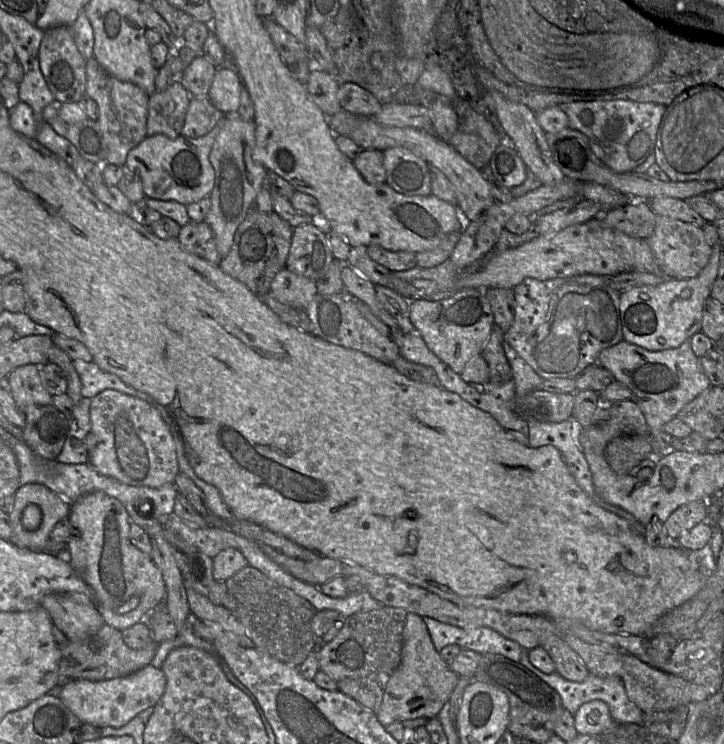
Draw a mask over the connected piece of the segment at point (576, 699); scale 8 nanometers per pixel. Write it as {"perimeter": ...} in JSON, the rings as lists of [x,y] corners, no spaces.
{"perimeter":[[[524,650],[521,654],[520,664],[532,671],[548,686],[554,689],[560,696],[562,706],[565,710],[570,712],[573,716],[578,709],[585,703],[594,700],[604,701],[610,709],[610,714],[616,724],[637,724],[644,725],[645,713],[633,703],[627,696],[625,686],[621,678],[617,676],[599,677],[589,673],[583,682],[572,682],[562,678],[559,674],[545,674],[535,666],[533,666],[528,658],[528,651]]]}

